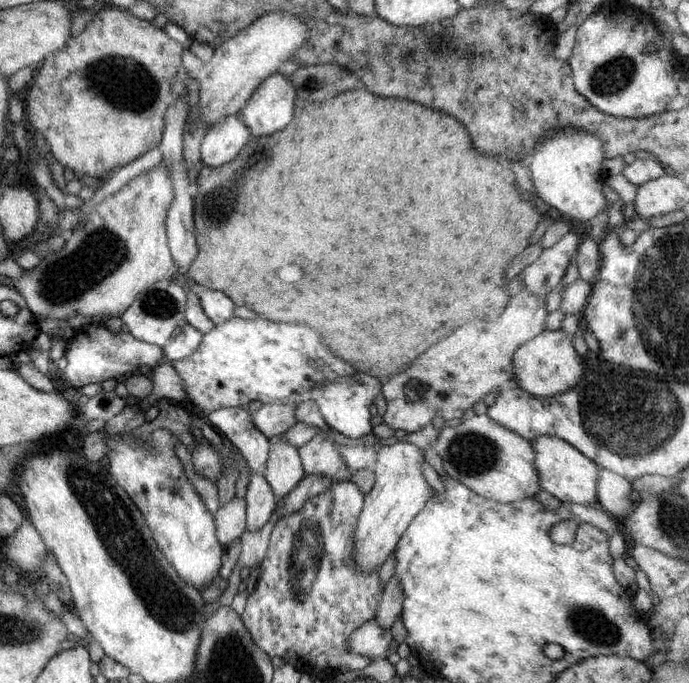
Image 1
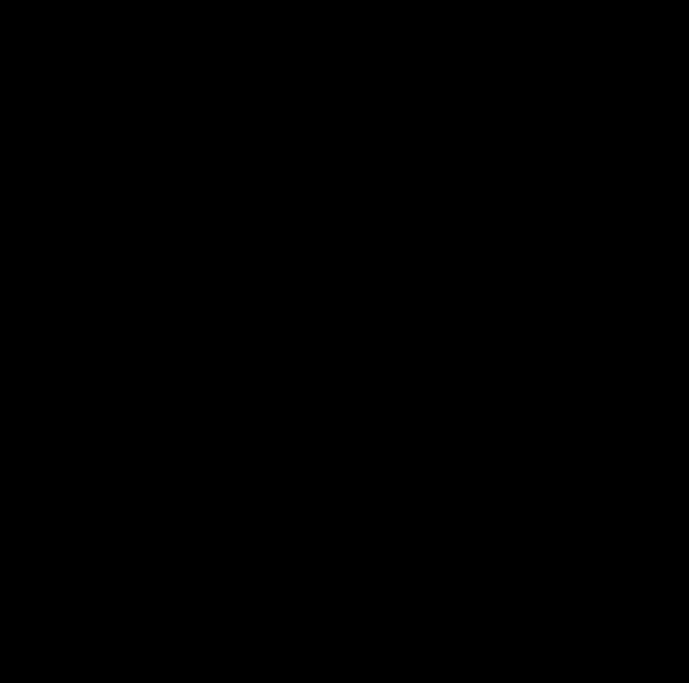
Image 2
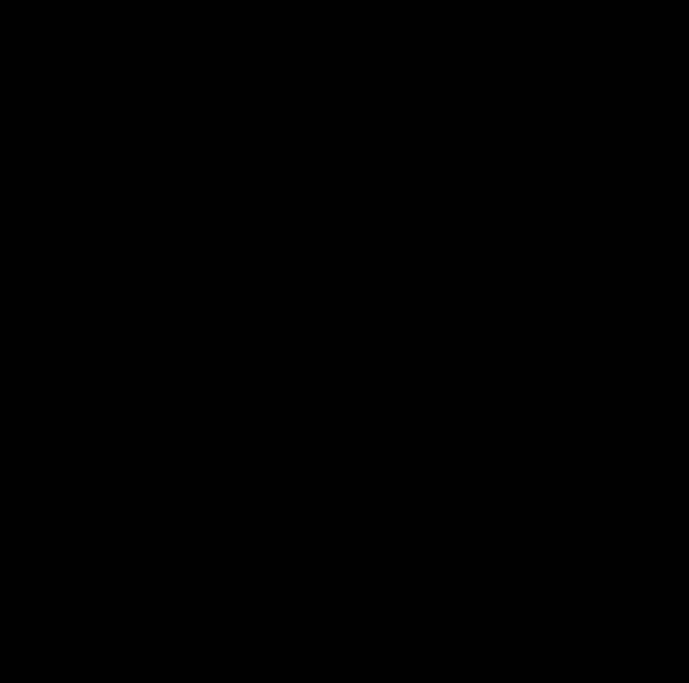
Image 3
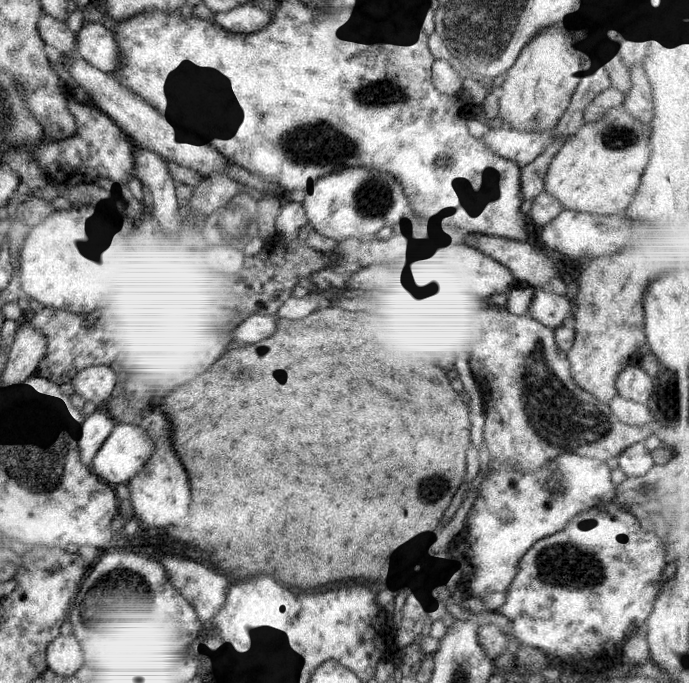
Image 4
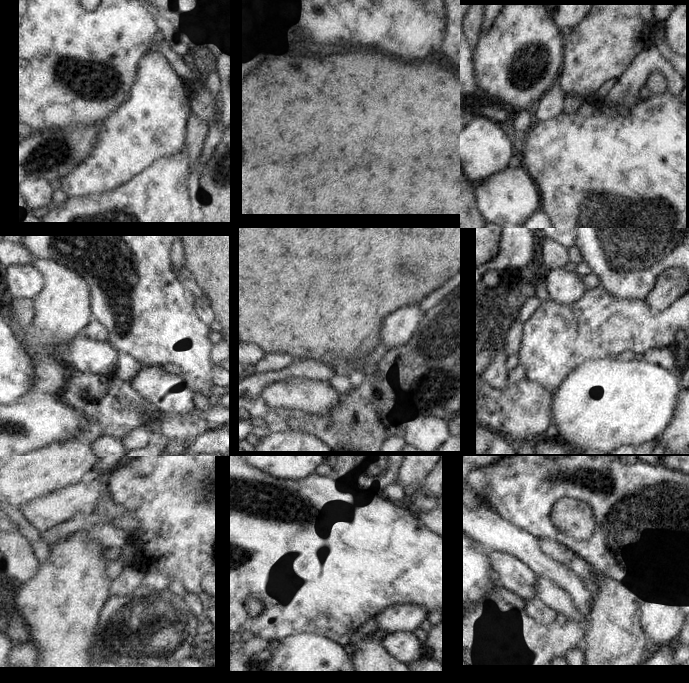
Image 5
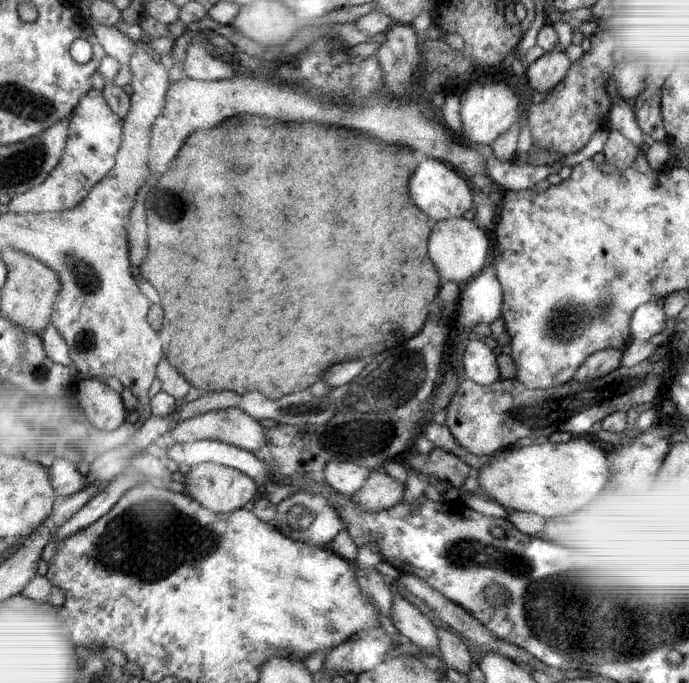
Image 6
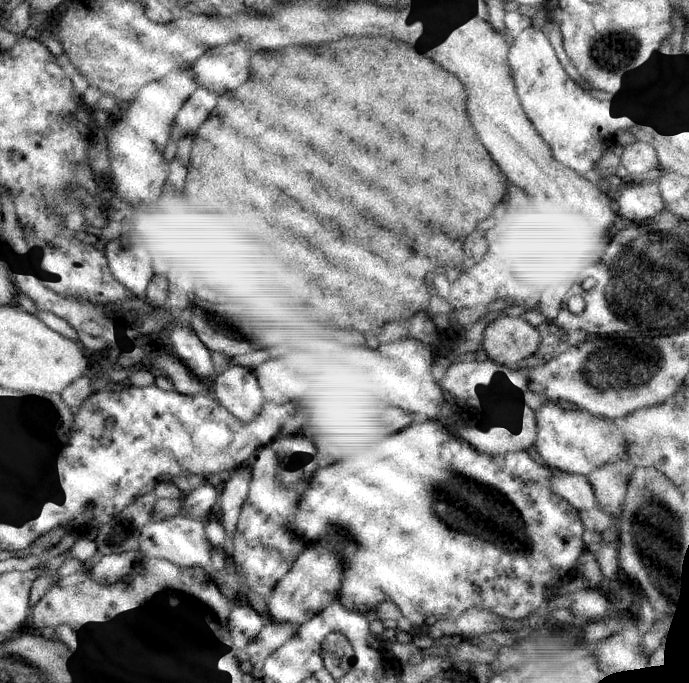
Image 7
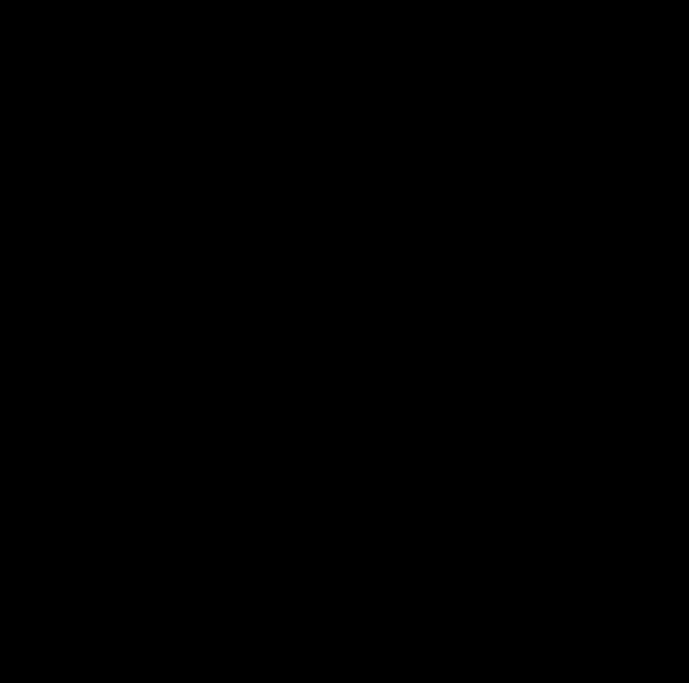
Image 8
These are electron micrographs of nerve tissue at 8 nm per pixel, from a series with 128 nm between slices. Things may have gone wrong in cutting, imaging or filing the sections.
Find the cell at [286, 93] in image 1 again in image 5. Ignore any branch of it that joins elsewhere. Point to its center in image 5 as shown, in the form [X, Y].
[484, 145]

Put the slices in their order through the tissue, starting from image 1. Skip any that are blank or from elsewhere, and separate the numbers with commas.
1, 7, 6, 5, 4

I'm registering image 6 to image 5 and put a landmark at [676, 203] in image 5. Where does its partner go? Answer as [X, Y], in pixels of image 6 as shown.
[628, 290]

